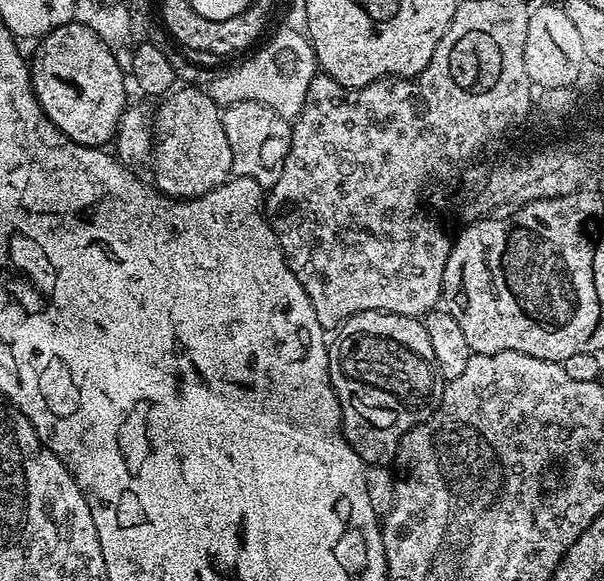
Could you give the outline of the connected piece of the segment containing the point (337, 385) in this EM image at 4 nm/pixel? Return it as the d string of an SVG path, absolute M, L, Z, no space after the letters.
M361 312L342 325L340 335L338 345L335 348L333 345L329 353L330 381L342 411L342 433L363 464L389 465L397 457L407 432L422 423L431 407L429 396L436 381L436 369L428 334L422 320L412 316L397 316L395 312Z

